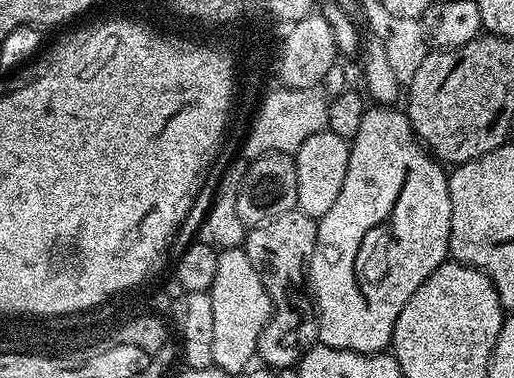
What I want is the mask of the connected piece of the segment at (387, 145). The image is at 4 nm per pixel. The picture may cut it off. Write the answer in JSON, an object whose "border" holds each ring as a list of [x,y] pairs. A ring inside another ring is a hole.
{"border":[[[387,104],[372,105],[361,120],[361,128],[357,128],[357,136],[350,139],[351,155],[349,156],[349,168],[345,172],[345,184],[341,184],[341,196],[337,196],[333,208],[329,208],[329,212],[325,212],[325,216],[318,219],[315,251],[309,267],[309,290],[313,295],[313,305],[319,320],[318,341],[329,348],[348,350],[358,354],[378,354],[390,347],[393,328],[397,324],[397,316],[401,316],[401,308],[405,308],[405,304],[409,304],[409,296],[413,296],[413,292],[417,292],[417,288],[421,288],[421,284],[425,284],[425,280],[429,280],[431,273],[449,258],[451,201],[447,183],[448,171],[445,169],[444,163],[440,162],[419,141],[406,113],[402,109],[391,109],[395,108]]]}

